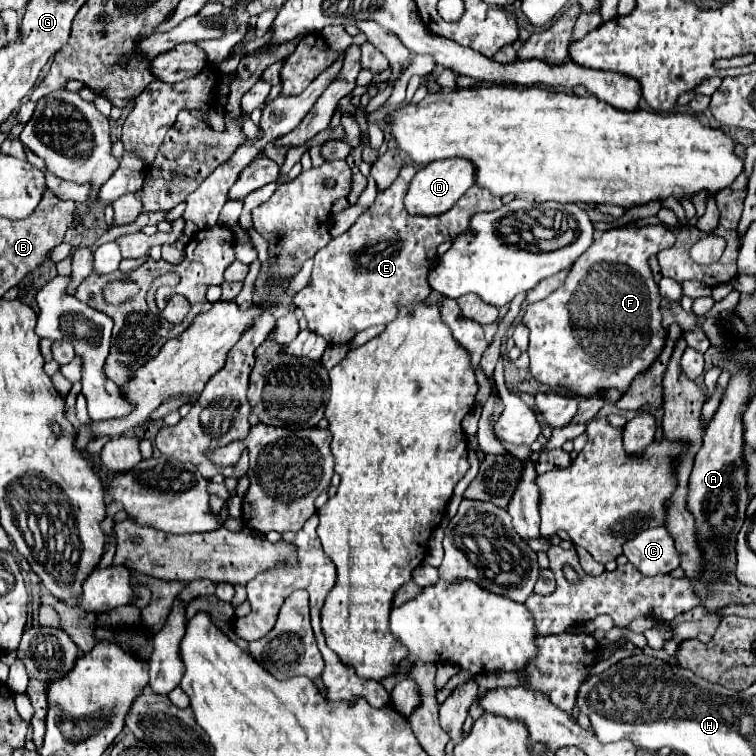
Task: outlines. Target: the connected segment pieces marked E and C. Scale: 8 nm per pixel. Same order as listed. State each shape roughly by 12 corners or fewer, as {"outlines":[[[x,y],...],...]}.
{"outlines":[[[398,177],[314,255],[294,295],[308,329],[350,343],[430,295],[438,245],[500,197],[470,187],[408,215]],[[652,527],[624,543],[624,555],[644,575],[680,565],[674,539]]]}

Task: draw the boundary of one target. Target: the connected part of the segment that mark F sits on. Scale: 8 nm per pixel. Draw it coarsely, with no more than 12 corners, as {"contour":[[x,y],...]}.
{"contour":[[662,225],[604,231],[528,305],[532,377],[626,393],[666,345]]}

